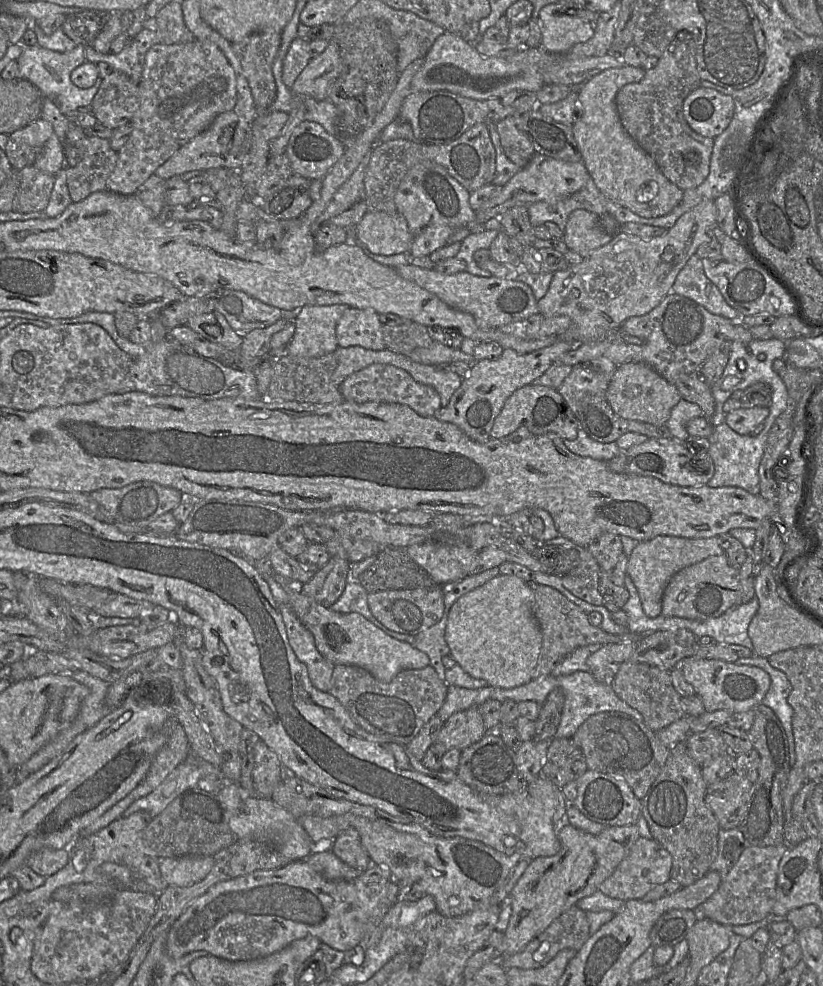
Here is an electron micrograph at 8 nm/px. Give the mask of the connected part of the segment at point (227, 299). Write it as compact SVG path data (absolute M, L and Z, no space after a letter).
M233 289L219 291L215 311L222 313L230 326L241 334L266 328L284 317L281 309Z

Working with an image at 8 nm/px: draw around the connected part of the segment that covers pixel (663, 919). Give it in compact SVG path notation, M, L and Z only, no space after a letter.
M675 909L664 913L650 931L651 944L655 947L674 947L686 938L697 919L696 910Z

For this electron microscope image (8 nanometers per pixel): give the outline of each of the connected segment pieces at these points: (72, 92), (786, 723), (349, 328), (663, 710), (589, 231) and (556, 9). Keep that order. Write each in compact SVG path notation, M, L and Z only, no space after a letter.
M78 44L68 52L56 52L40 47L39 45L22 45L22 54L17 59L17 78L31 82L43 95L49 98L67 116L78 108L91 107L93 98L99 89L100 82L96 82L92 87L82 89L75 86L71 81L71 72L78 66L86 62L85 45Z
M755 654L748 658L738 659L733 663L757 667L769 675L771 683L768 692L762 700L762 704L769 707L779 719L788 739L789 752L796 754L792 730L793 709L787 702L792 686L786 675L774 669L767 658L762 658Z
M349 307L336 326L338 345L342 348L361 346L371 350L384 350L380 314L371 309Z
M627 660L617 666L611 687L621 700L641 713L643 722L654 732L686 716L681 696L672 685L670 672L656 666Z
M585 209L570 213L563 239L568 249L586 258L613 239L612 235L601 229L598 218L599 215Z
M561 3L548 4L540 10L542 48L549 53L565 54L578 44L589 40L595 33L595 24L567 13Z

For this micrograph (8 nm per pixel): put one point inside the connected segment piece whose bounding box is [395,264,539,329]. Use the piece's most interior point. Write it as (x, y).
(493, 302)

